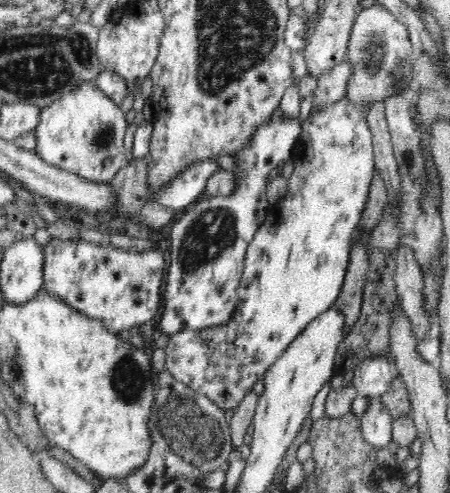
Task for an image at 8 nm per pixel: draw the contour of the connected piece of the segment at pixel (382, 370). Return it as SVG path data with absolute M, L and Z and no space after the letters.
M372 356L353 369L352 384L364 397L381 396L397 376L392 361L386 356Z

